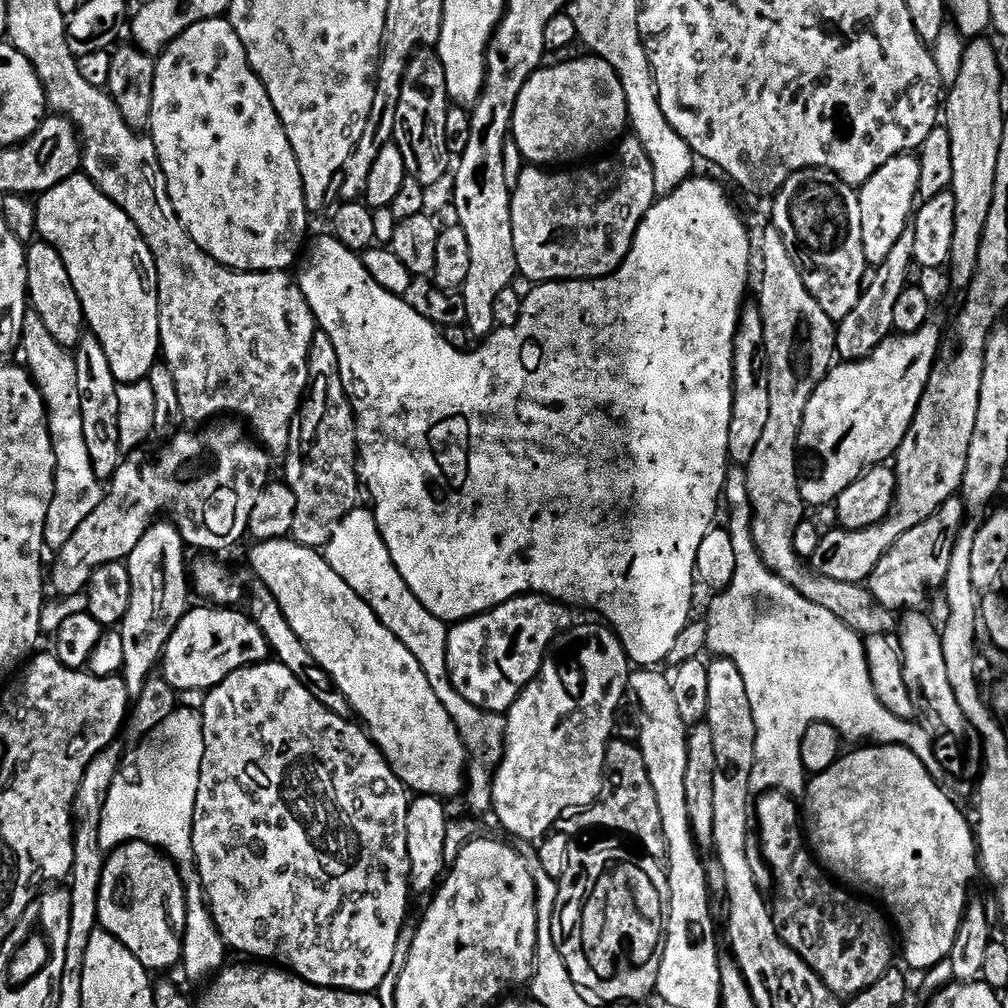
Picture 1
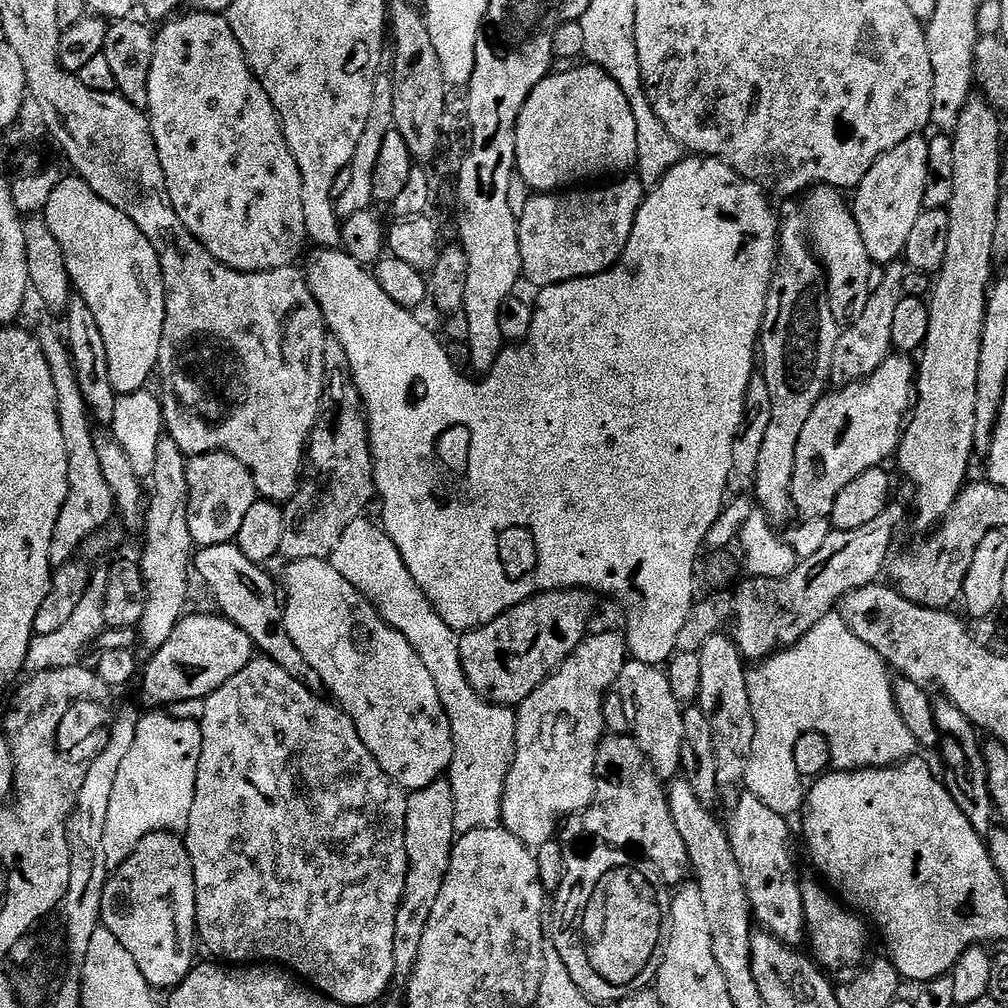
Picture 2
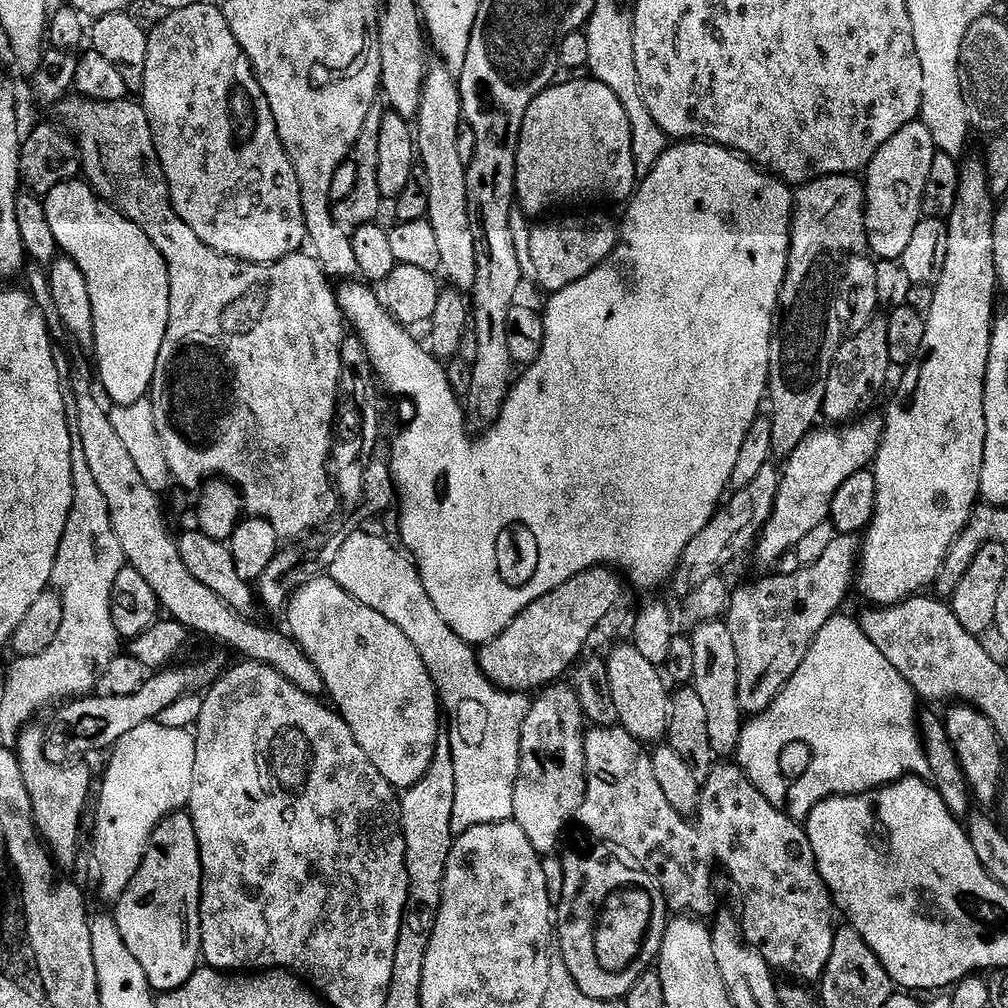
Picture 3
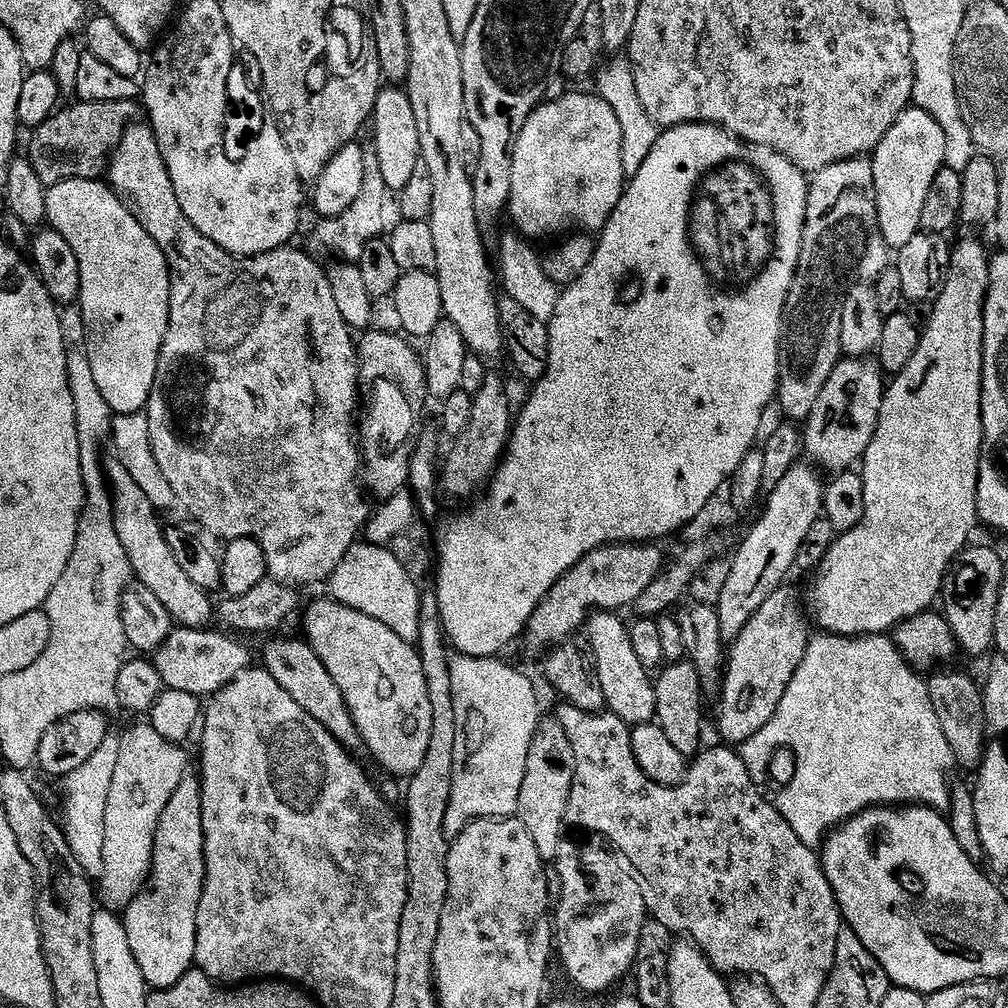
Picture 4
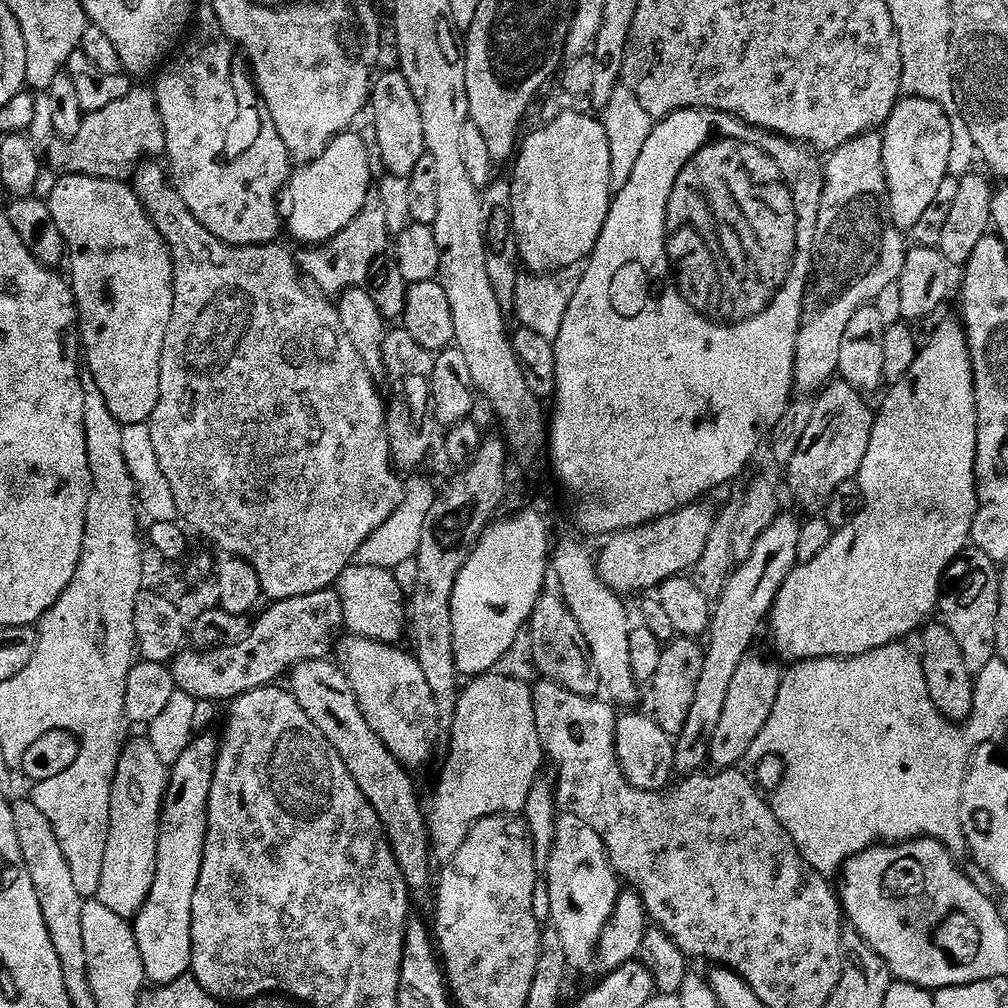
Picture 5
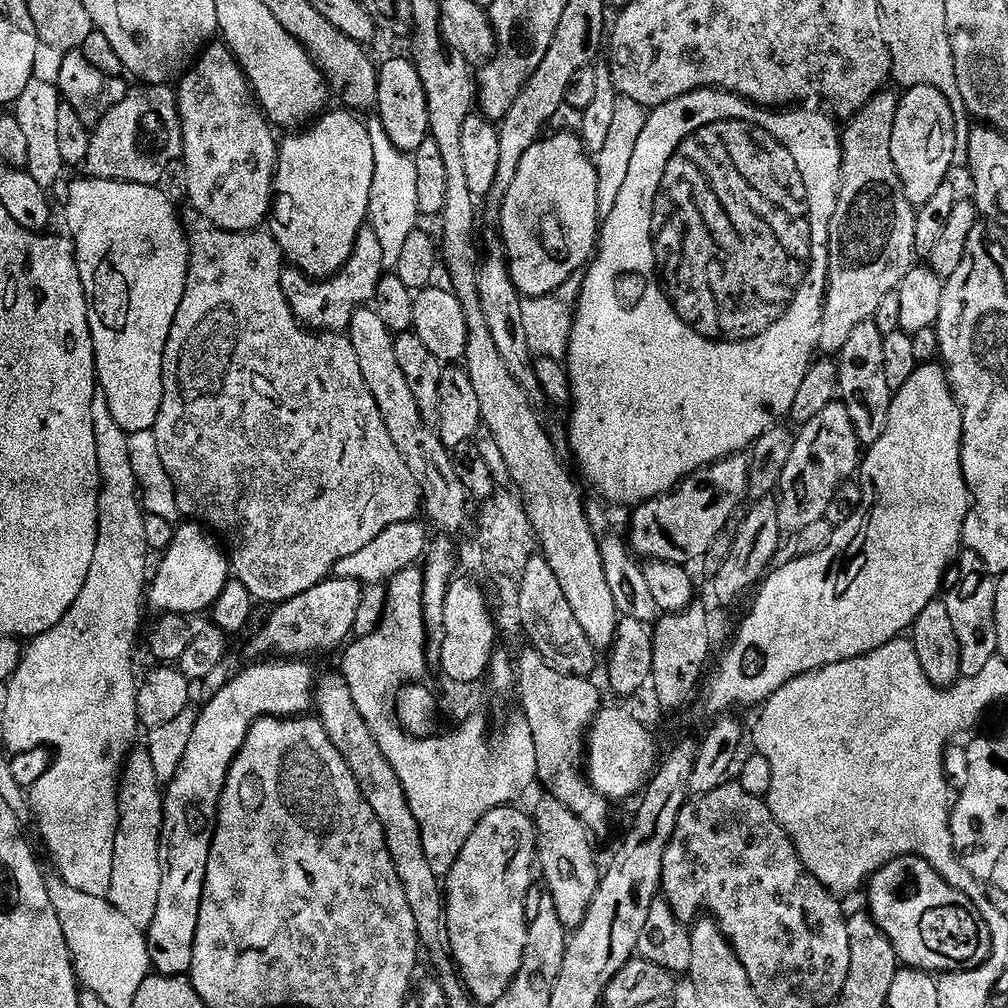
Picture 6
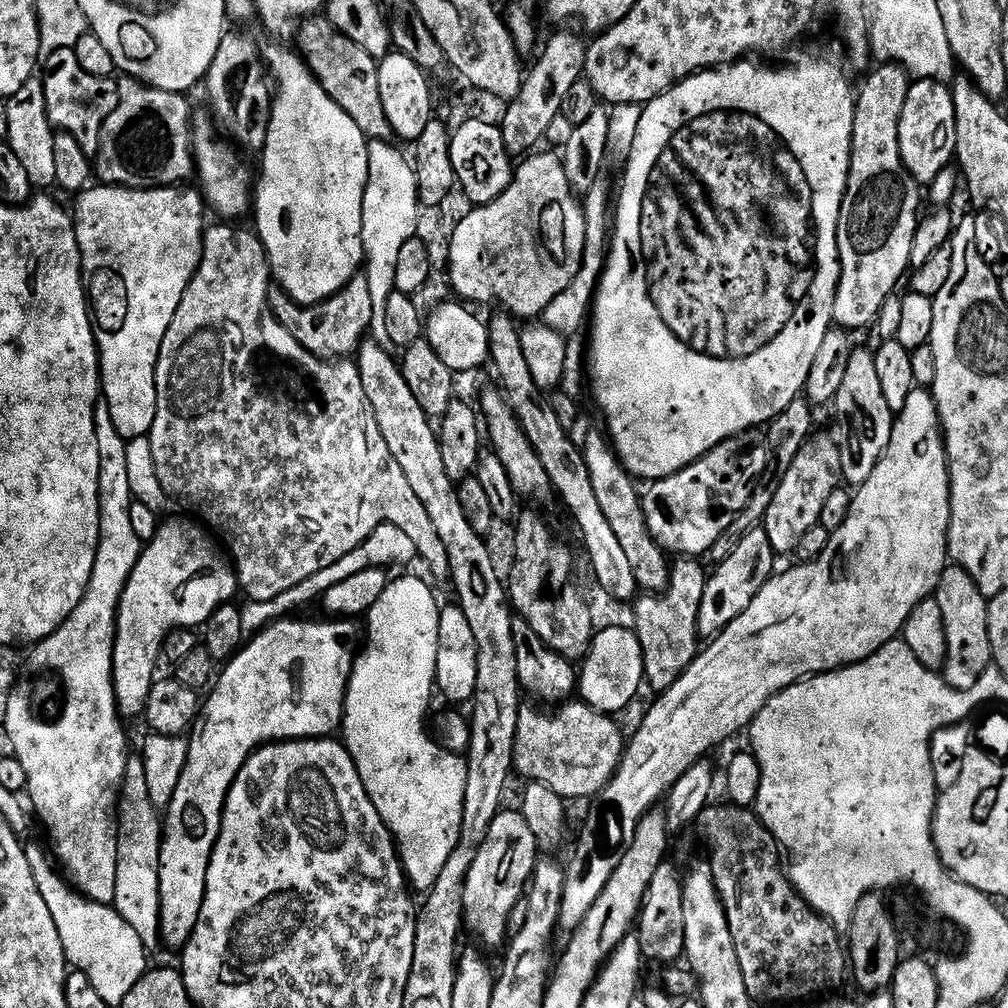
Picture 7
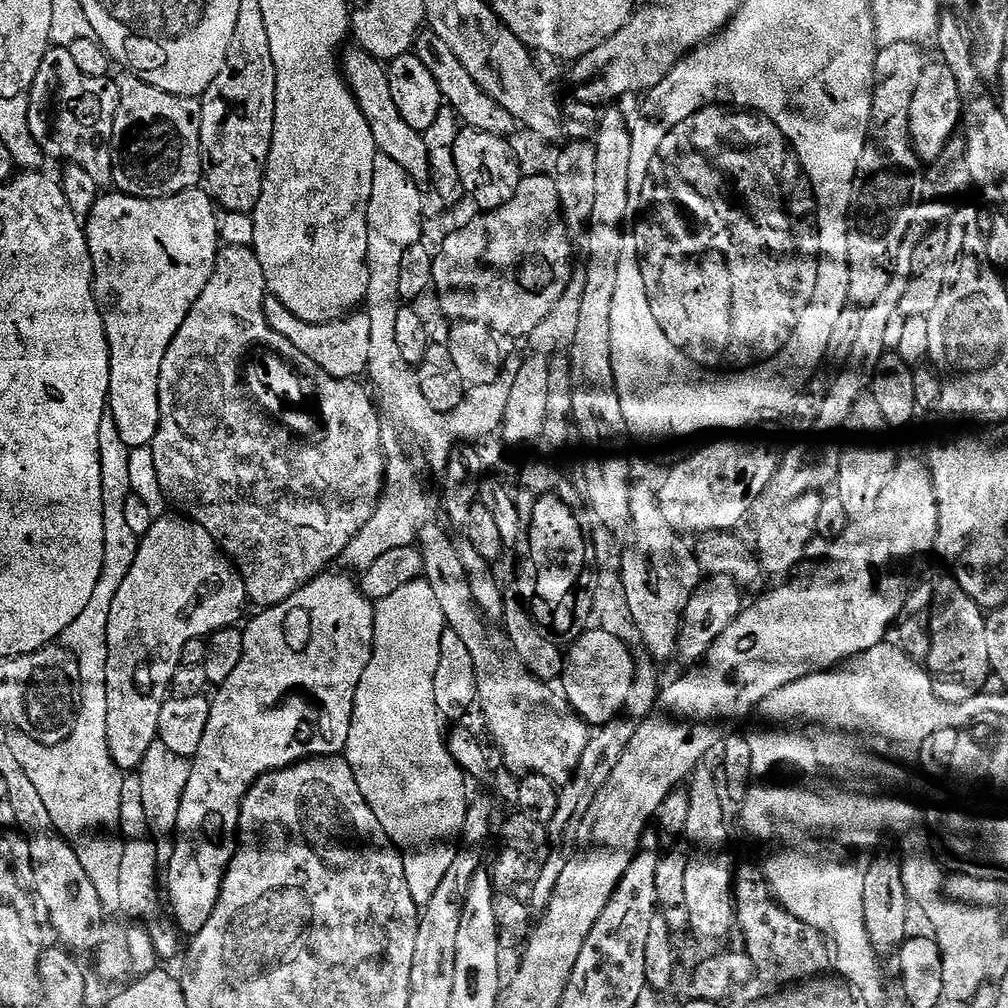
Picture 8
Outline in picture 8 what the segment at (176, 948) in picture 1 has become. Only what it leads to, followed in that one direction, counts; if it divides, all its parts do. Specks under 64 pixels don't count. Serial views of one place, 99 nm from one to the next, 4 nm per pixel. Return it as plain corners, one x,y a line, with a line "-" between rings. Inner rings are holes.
328,570
319,576
315,576
309,584
303,584
301,588
290,598
286,598
281,604
276,604
272,608
266,608
257,611
256,617
249,622
248,628
243,629
244,634
244,645
242,646
242,662
238,662
237,668
234,670
234,674
230,674
230,678
226,678
224,684
219,685
215,689
216,696
211,697
212,705
210,706
210,718
206,721
206,730
202,734
202,743
198,746
198,754
191,757
190,763
192,769
190,770
190,782
186,782
186,790
182,794
182,802
178,806
178,822
176,823
176,831
174,833
174,843
172,846
172,857
170,862
166,865
166,872
168,872
168,892
166,888
166,900
172,903
172,916
176,921
174,921
175,927
179,929
185,937
191,938
197,936
202,930
202,926
206,926
206,922
210,922
210,914
214,914
214,906
218,906
218,898
220,897
220,891
222,890
222,882
224,881
224,875
226,870
230,866
232,861
232,856
236,852
236,845
238,843
238,833
240,830
240,807
242,802
246,798
246,794
254,786
254,782
260,776
265,776
268,772
277,772
280,768
288,768
292,764
298,764
302,760
314,760
318,756
339,756
344,751
346,742
350,738
350,722
352,721
352,715
354,714
354,706
356,705
356,695
358,694
358,682
362,682
362,674
366,674
366,666
370,666
370,658
372,657
372,647
374,646
374,618
376,617
376,610
373,601
367,600
362,593
360,593
360,585
355,579
351,580
348,575
343,571
332,572
336,570

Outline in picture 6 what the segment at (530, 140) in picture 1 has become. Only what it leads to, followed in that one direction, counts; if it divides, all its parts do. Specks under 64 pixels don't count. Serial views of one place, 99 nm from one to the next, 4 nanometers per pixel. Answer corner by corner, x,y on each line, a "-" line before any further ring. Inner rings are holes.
575,131
547,136
537,140
534,146
530,146
530,150
526,150
522,166
518,166
516,171
514,186
510,186
506,194
498,225
504,250
508,254
508,269
512,281
524,298
559,293
559,288
593,259
598,247
598,225
602,220
598,214
598,174
595,163
584,151
583,140

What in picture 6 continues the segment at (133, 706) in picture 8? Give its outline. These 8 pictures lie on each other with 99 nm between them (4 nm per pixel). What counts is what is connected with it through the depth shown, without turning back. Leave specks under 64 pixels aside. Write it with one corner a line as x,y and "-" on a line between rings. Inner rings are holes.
181,523
173,531
172,543
168,545
162,559
164,561
157,568
155,565
154,575
146,592
147,603
152,603
157,608
157,613
193,614
192,612
200,612
203,608
204,611
211,609
218,594
222,594
222,590
228,585
229,557
225,549
210,535
209,529
199,523

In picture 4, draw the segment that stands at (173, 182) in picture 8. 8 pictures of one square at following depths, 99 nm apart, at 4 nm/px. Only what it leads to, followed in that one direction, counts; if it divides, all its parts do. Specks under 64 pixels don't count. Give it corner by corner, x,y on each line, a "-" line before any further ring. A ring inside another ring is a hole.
137,101
126,102
72,102
69,108
61,107
49,120
42,122
31,133
32,141
28,144
26,159
34,166
38,178
42,178
45,186
61,184
67,180
100,180
107,173
108,161
112,151
122,142
122,134
129,124
137,119

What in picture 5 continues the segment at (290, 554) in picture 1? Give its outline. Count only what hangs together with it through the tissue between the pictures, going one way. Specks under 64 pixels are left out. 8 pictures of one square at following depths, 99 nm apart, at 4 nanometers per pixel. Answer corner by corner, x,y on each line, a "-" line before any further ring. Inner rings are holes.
348,634
335,645
334,656
358,698
366,722
370,722
370,730
382,738
390,754
405,766
426,763
436,744
438,717
434,694
430,694
426,674
422,674
415,655
403,652
400,646

